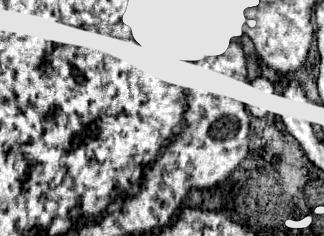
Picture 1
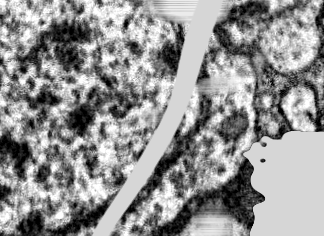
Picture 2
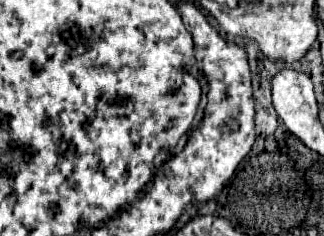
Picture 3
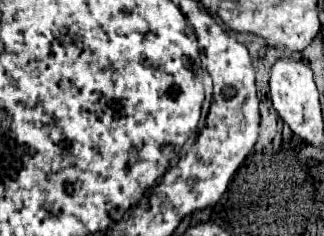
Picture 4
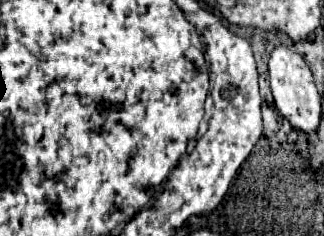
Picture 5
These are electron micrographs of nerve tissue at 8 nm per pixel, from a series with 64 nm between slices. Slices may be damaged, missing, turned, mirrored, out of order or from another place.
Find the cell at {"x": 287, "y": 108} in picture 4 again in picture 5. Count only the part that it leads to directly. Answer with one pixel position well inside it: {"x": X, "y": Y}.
{"x": 297, "y": 99}

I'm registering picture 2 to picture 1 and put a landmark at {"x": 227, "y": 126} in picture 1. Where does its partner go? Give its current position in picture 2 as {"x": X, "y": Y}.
{"x": 234, "y": 124}

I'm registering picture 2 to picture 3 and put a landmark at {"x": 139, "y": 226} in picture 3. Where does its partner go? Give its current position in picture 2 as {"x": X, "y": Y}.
{"x": 145, "y": 229}

